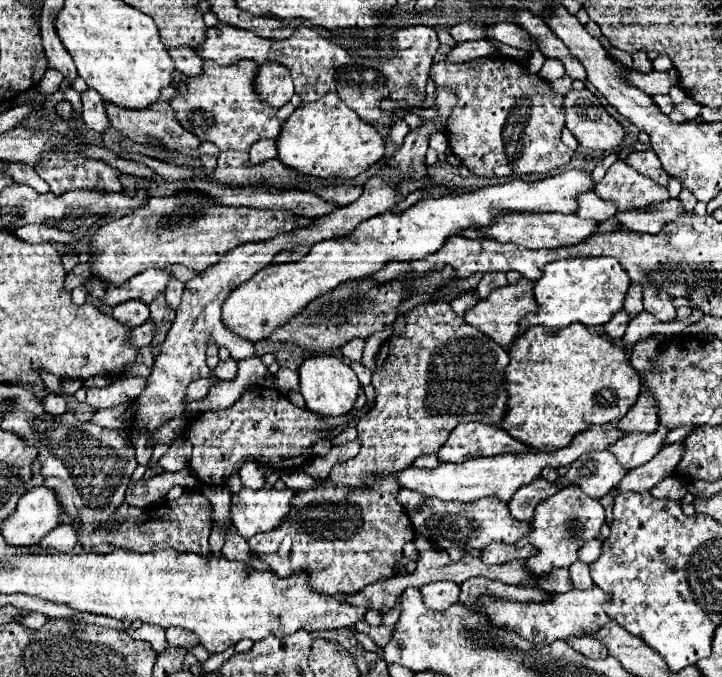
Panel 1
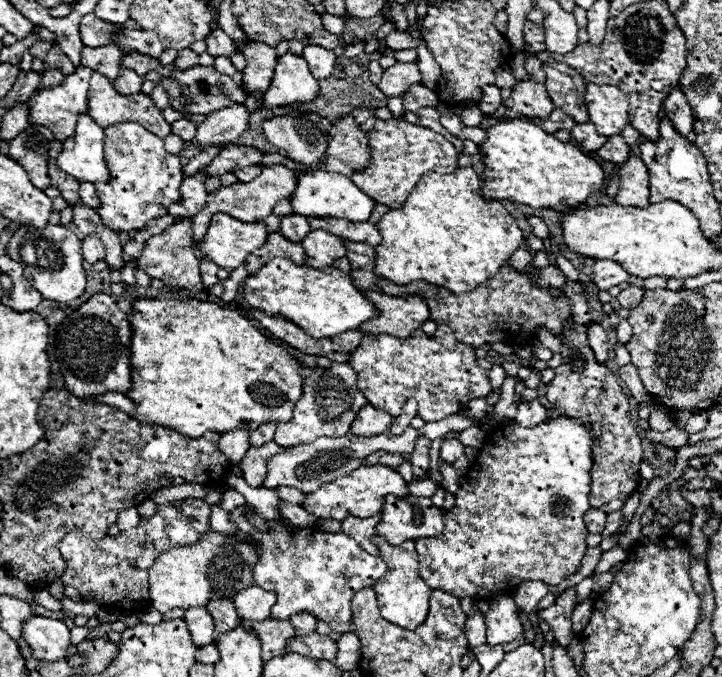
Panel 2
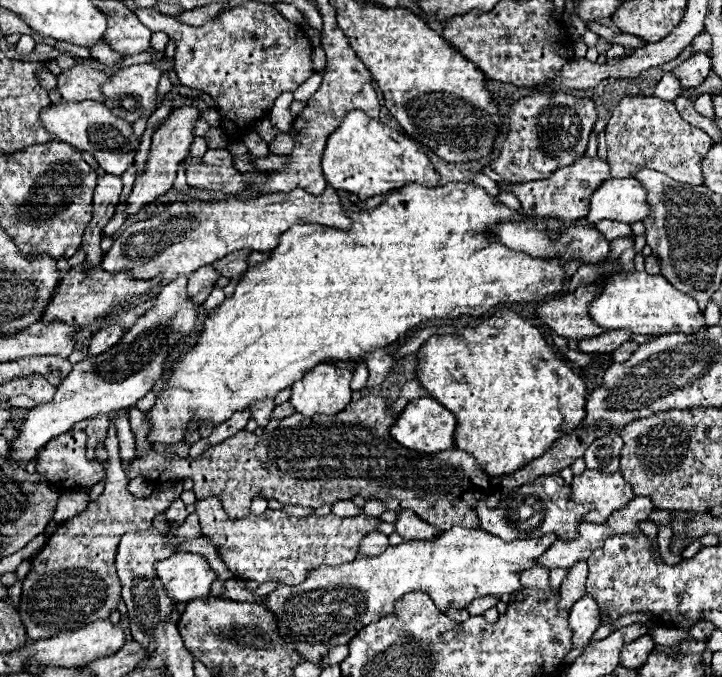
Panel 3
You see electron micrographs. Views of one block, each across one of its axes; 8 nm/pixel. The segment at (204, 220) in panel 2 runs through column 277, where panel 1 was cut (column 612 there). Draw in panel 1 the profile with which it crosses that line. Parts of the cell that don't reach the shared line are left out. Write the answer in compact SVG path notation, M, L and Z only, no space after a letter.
M622 160L614 162L608 168L604 180L594 188L594 192L602 200L612 202L618 212L644 210L648 206L670 200L670 194L664 186L650 178L644 178L642 174L626 166Z

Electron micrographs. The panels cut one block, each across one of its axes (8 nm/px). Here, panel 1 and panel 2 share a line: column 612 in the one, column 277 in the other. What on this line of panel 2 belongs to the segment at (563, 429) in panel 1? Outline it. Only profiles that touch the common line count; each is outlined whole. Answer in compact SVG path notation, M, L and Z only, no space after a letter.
M136 298L130 314L132 342L132 388L126 392L134 402L132 418L142 424L158 424L178 430L182 436L198 438L204 432L228 432L238 424L258 426L262 422L288 422L302 396L300 364L278 344L270 342L258 328L234 310L200 300Z

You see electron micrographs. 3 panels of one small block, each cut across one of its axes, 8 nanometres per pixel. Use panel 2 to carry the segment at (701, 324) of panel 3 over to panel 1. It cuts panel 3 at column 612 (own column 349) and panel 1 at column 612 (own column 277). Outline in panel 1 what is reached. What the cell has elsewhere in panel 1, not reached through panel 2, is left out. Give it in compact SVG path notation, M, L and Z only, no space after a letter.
M598 256L598 258L566 258L566 260L550 262L544 266L542 278L536 280L534 284L534 298L536 298L538 310L530 312L528 316L524 316L524 320L520 320L520 332L526 332L538 324L546 328L566 328L576 322L586 324L586 326L602 326L610 320L610 316L622 310L628 286L630 286L630 278L626 276L626 272L622 270L616 258Z

